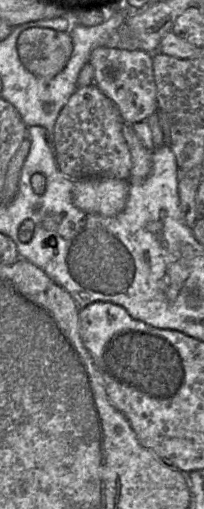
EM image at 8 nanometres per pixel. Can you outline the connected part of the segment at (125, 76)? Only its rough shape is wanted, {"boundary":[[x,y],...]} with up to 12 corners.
{"boundary":[[92,51],[94,84],[124,122],[158,111],[152,54]]}

